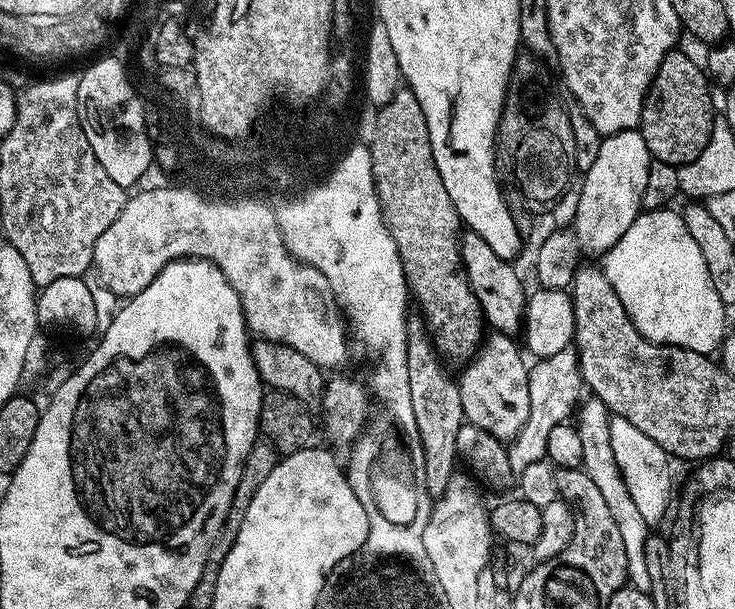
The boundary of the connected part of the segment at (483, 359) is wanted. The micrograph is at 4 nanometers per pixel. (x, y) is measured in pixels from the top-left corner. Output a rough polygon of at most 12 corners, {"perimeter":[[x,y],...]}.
{"perimeter":[[493,331],[458,376],[465,421],[505,442],[530,415],[530,368]]}

